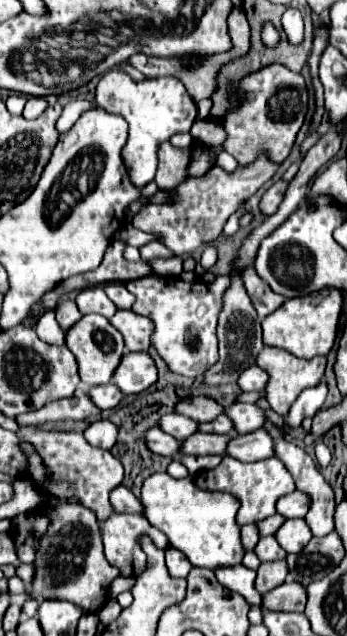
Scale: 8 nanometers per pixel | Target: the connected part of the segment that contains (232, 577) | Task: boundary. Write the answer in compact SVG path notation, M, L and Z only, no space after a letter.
M234 566L234 568L218 568L216 570L216 578L218 582L228 588L234 590L236 594L244 596L244 600L250 606L260 606L260 592L254 588L254 580L256 580L256 570L250 570L246 566Z

